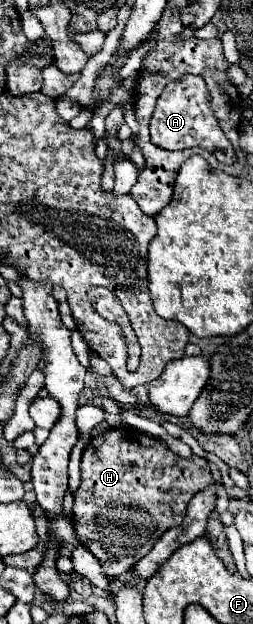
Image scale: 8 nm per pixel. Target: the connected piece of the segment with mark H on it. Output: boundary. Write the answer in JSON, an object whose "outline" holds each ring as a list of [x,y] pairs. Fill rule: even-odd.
{"outline":[[[115,427],[105,433],[91,437],[81,457],[81,485],[75,491],[73,529],[79,541],[99,559],[103,573],[117,577],[145,557],[157,537],[169,527],[175,527],[183,517],[191,495],[199,493],[213,481],[209,461],[197,455],[187,459],[175,455],[169,445],[133,427]]]}

